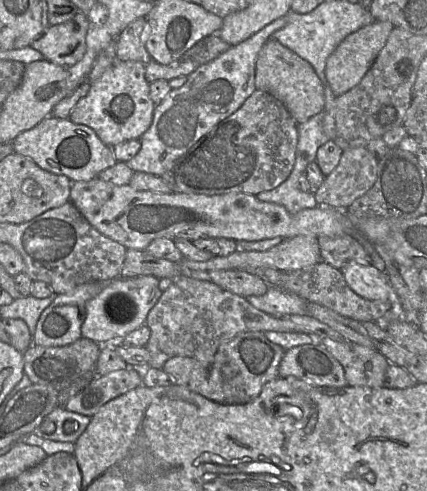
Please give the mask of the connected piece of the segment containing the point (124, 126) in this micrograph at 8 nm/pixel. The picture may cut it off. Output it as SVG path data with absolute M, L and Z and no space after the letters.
M116 61L92 84L88 93L72 109L68 119L92 128L106 145L140 139L150 127L156 104L150 98L145 65L137 61Z

